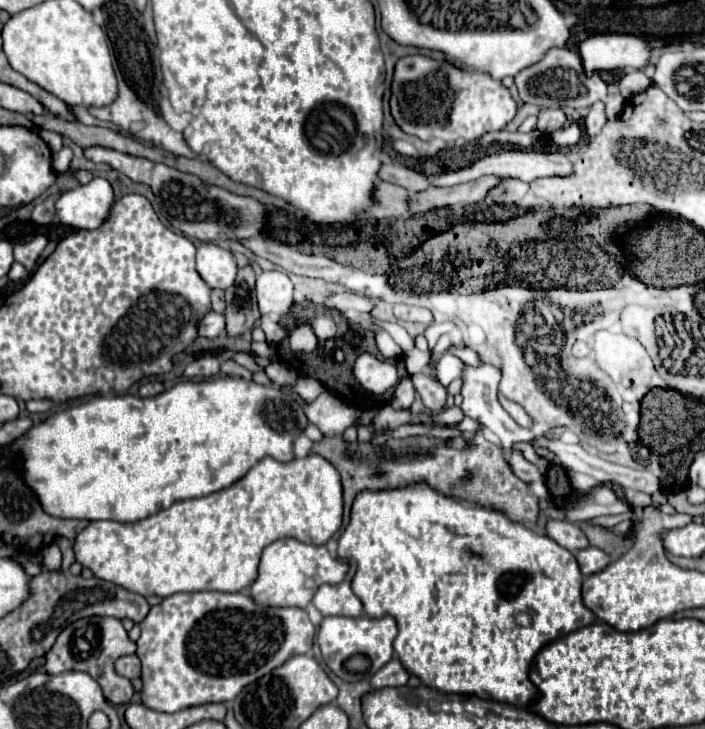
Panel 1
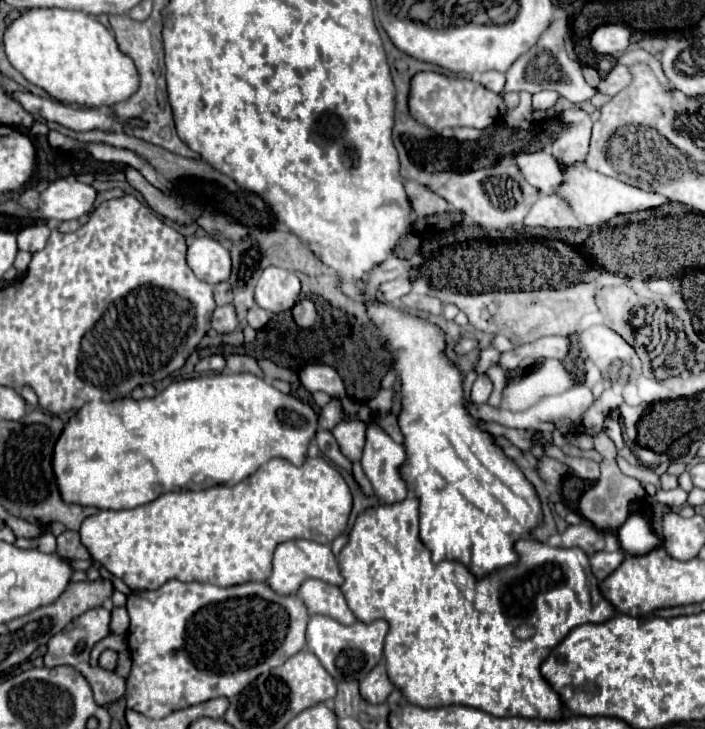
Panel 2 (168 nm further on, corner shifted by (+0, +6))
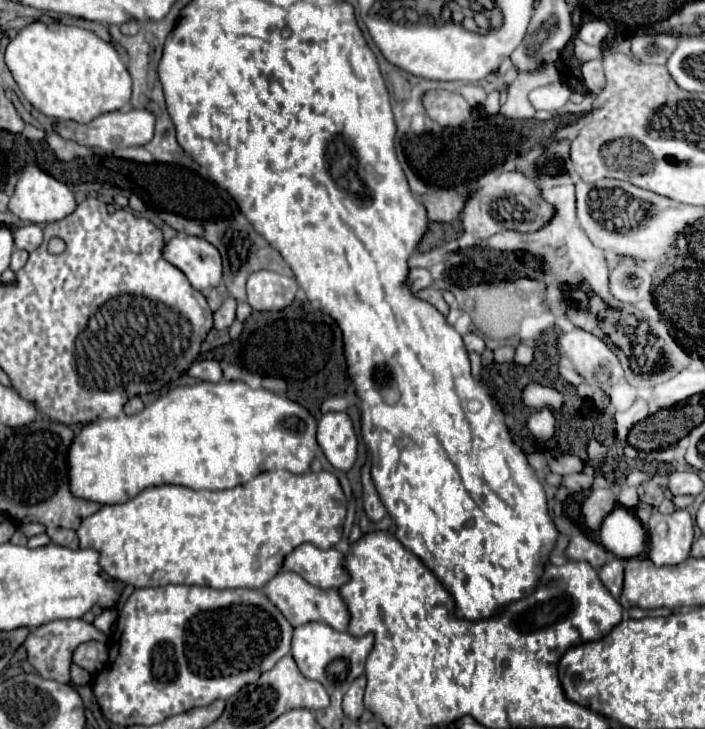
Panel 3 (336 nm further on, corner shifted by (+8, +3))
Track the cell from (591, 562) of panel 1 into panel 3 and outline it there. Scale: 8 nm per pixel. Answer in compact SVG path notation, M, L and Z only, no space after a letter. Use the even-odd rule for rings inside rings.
M612 559L598 573L600 581L608 587L608 591L616 599L620 599L620 593L622 593L622 565L624 565L622 559Z

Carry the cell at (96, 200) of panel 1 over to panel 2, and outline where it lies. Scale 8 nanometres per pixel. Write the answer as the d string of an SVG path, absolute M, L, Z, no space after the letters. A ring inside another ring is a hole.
M60 178L40 194L40 210L46 220L74 220L92 210L96 196L94 186Z

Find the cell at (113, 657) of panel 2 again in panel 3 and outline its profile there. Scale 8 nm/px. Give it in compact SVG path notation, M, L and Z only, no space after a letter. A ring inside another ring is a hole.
M88 641L76 647L74 655L72 655L72 663L84 667L90 673L100 671L108 661L108 647L106 643L100 641Z

